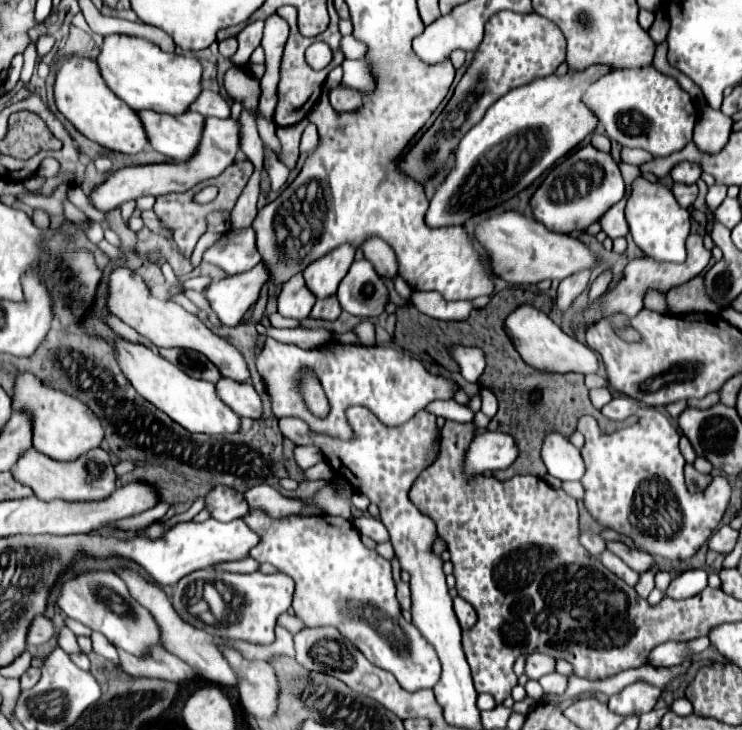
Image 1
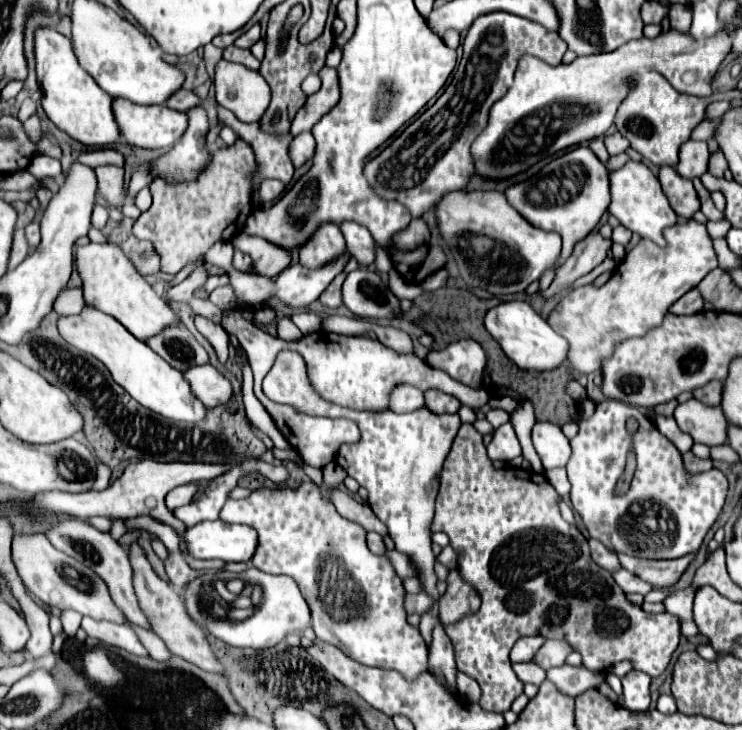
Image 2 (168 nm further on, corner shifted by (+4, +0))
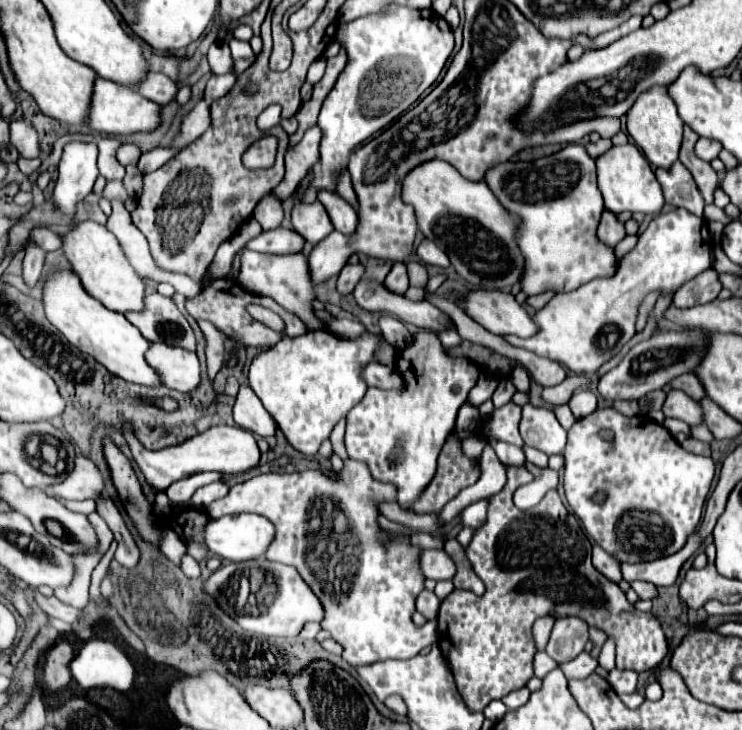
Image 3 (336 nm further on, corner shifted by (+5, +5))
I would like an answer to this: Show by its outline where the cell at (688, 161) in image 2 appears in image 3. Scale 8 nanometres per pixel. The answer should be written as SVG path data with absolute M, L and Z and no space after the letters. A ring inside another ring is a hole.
M699 138L699 140L697 140L697 146L695 146L697 156L699 156L701 160L705 160L705 162L711 162L713 158L717 158L721 150L723 150L723 146L719 146L719 142L709 140L709 138Z

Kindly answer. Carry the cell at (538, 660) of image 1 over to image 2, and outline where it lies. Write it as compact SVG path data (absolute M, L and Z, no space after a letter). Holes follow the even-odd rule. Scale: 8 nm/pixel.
M546 641L538 653L534 655L534 663L540 665L542 669L552 669L552 667L558 667L558 665L564 665L564 659L568 657L570 653L570 645L564 643L564 641Z

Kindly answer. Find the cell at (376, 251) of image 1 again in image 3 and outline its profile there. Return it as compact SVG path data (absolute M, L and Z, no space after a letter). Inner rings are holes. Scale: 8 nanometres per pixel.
M319 190L319 202L325 206L335 230L343 234L353 234L357 228L357 212L353 206L343 200L337 192L331 194L331 190Z

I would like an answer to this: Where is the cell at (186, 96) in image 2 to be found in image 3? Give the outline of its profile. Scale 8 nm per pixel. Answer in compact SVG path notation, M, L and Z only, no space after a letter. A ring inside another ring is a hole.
M149 72L149 76L143 78L143 84L135 86L135 92L139 92L141 96L145 96L157 104L167 104L169 100L175 98L177 84L165 74Z

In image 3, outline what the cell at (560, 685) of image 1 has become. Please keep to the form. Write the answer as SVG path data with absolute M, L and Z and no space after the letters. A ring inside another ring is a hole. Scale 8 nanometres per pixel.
M581 652L575 660L561 664L561 670L569 680L587 678L589 674L595 672L595 668L597 668L597 658L593 658L589 652Z

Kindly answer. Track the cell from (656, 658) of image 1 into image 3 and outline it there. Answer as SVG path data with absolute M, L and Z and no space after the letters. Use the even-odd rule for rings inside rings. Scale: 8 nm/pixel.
M605 642L599 654L599 666L605 668L607 672L615 668L615 644L613 642Z

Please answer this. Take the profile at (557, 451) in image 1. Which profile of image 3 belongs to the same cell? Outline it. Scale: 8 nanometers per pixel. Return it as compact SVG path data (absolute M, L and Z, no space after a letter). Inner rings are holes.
M525 404L519 430L527 446L533 446L545 454L561 454L567 442L567 430L559 424L553 410L543 406Z

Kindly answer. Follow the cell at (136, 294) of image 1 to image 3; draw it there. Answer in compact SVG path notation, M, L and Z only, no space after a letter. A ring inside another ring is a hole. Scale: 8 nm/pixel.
M85 220L77 224L71 232L61 236L63 252L67 260L71 262L73 270L79 274L85 290L97 298L103 306L115 312L127 312L127 310L141 310L143 308L143 280L133 270L133 266L127 262L117 238L101 224Z

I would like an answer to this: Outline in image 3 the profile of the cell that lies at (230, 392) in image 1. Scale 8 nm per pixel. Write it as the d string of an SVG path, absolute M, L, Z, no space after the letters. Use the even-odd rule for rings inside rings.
M149 342L145 354L147 364L163 378L167 388L189 392L199 384L199 358L195 352L167 346L165 342Z

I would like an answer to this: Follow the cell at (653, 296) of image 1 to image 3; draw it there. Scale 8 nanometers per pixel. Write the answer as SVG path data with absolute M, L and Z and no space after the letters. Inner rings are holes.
M707 270L703 274L697 274L695 278L691 278L691 282L685 282L675 292L673 304L679 308L709 304L719 296L721 290L723 290L723 286L719 282L719 274L715 270Z

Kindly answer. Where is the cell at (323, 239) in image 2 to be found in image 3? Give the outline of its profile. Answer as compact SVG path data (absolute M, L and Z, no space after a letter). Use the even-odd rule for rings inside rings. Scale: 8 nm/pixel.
M295 202L291 210L291 224L313 246L333 232L333 224L321 202Z

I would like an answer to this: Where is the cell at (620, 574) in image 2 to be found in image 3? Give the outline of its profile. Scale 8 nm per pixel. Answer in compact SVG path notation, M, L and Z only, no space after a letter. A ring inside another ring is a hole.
M633 582L631 588L639 594L641 600L653 600L657 598L657 588L653 584L647 584L647 582Z

